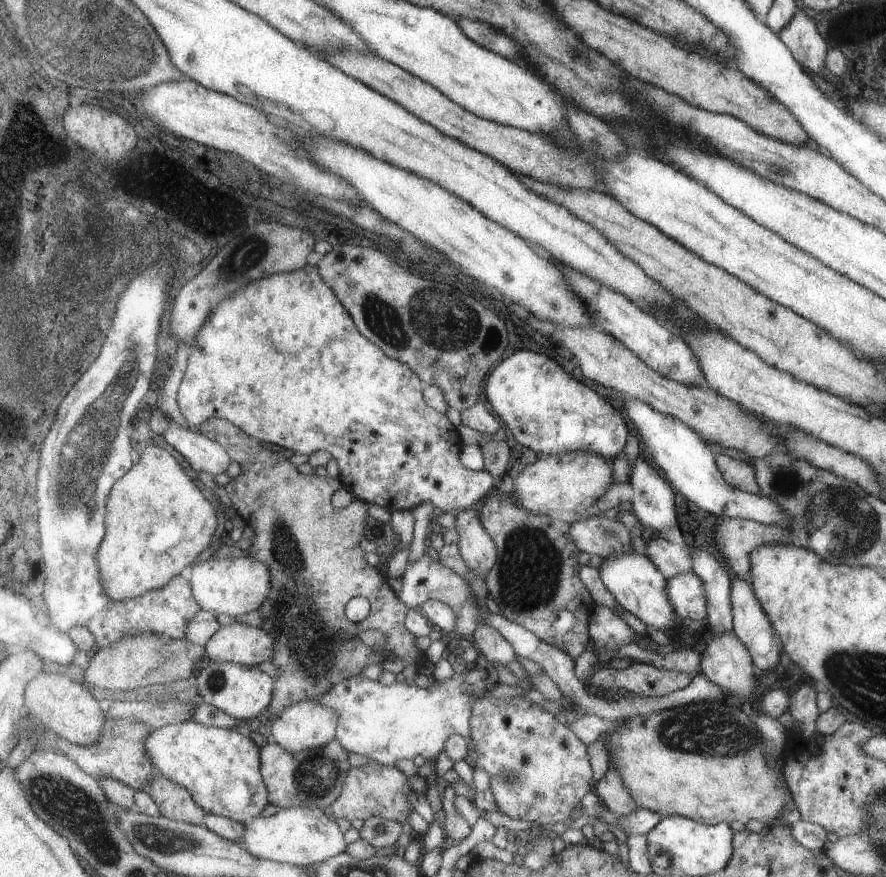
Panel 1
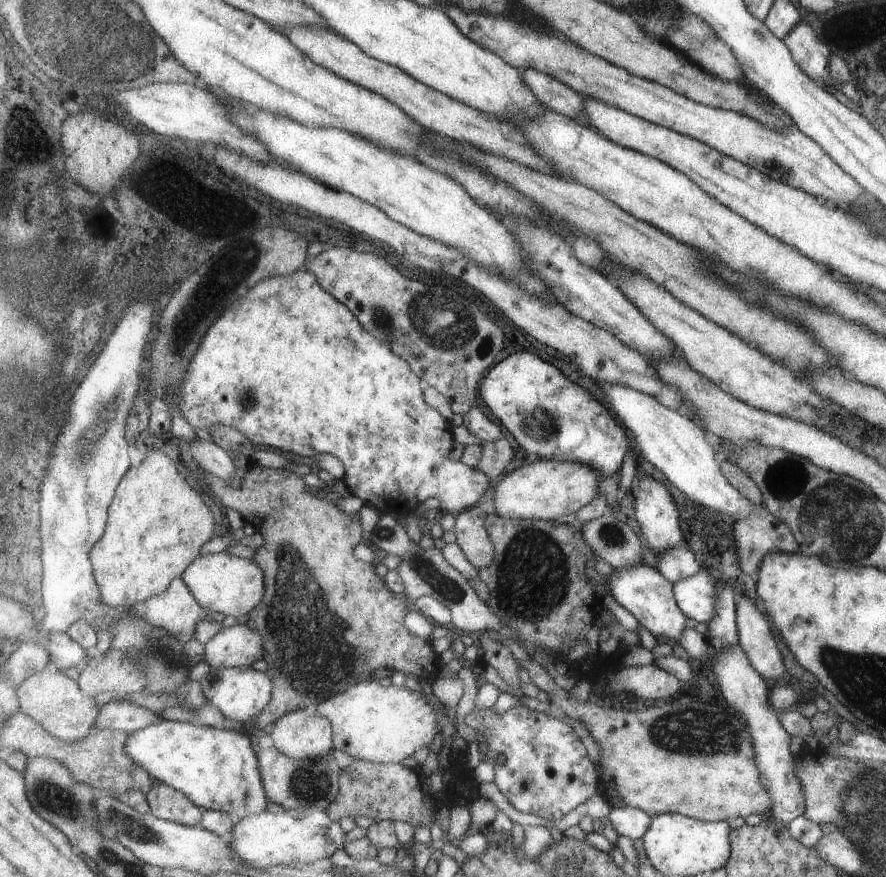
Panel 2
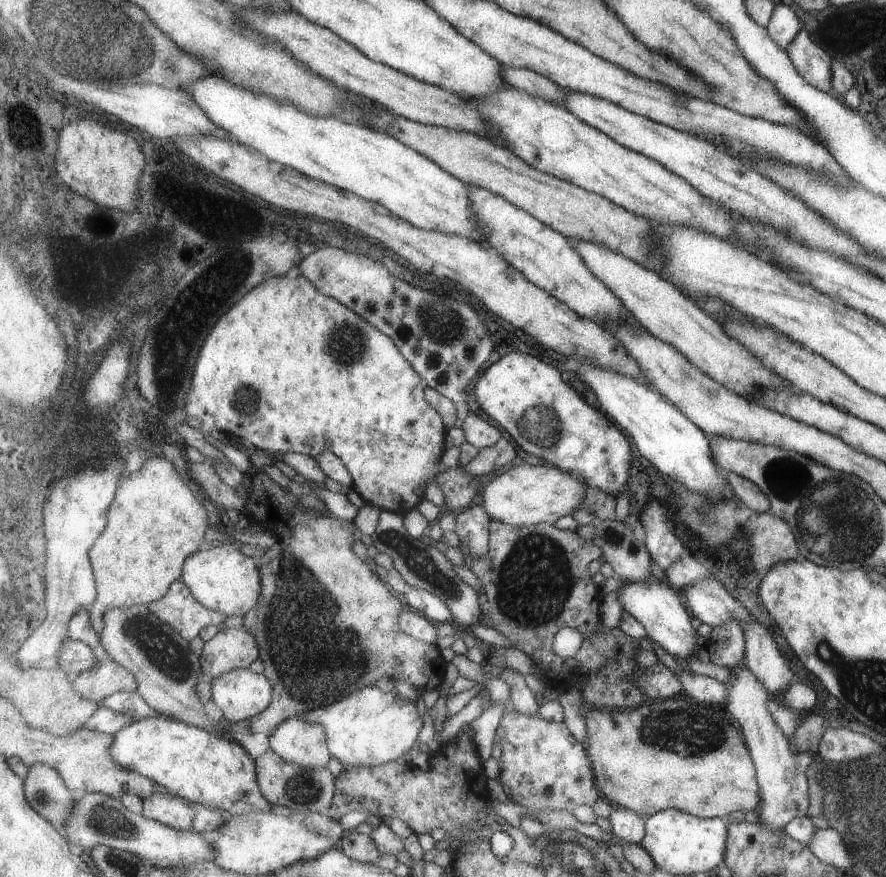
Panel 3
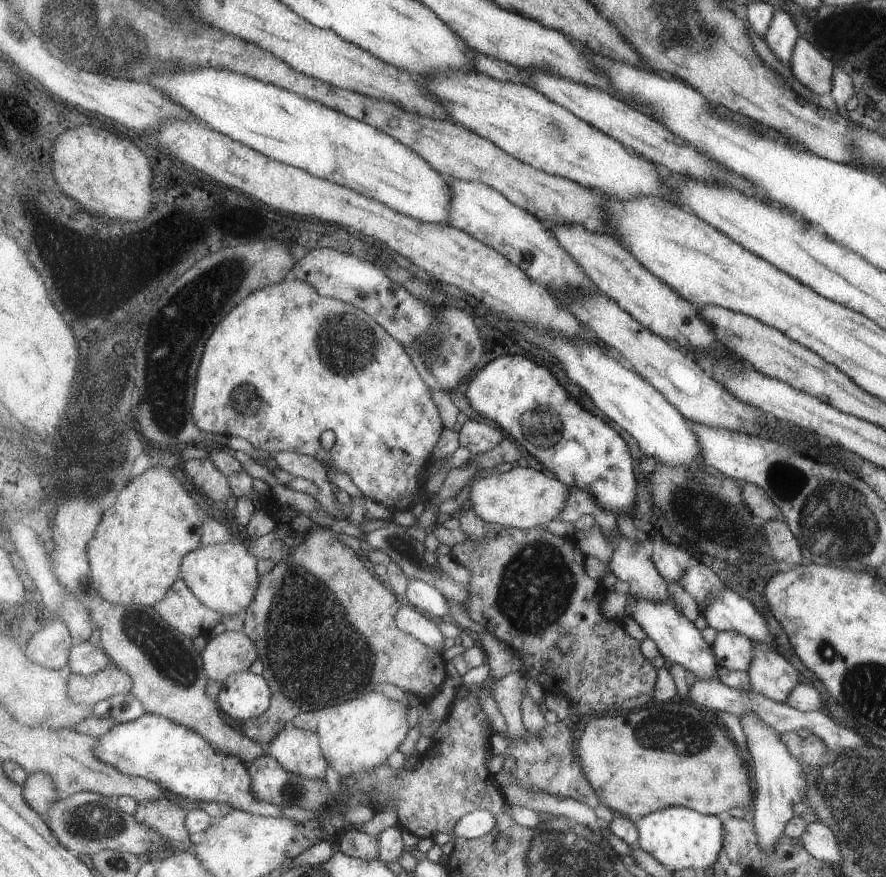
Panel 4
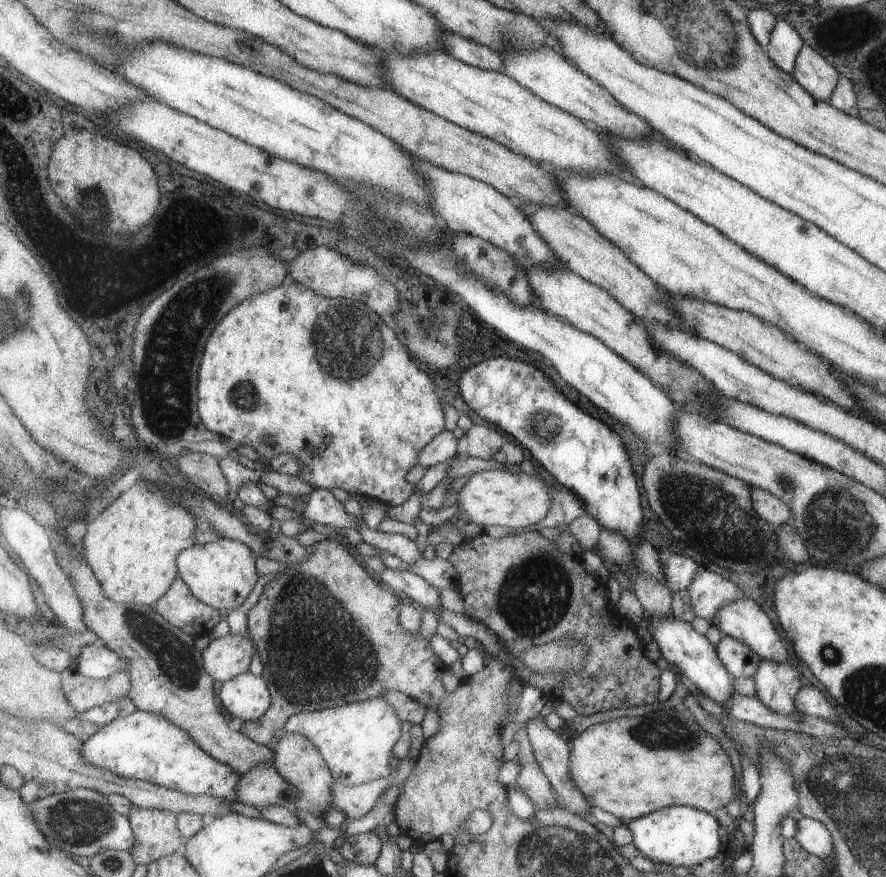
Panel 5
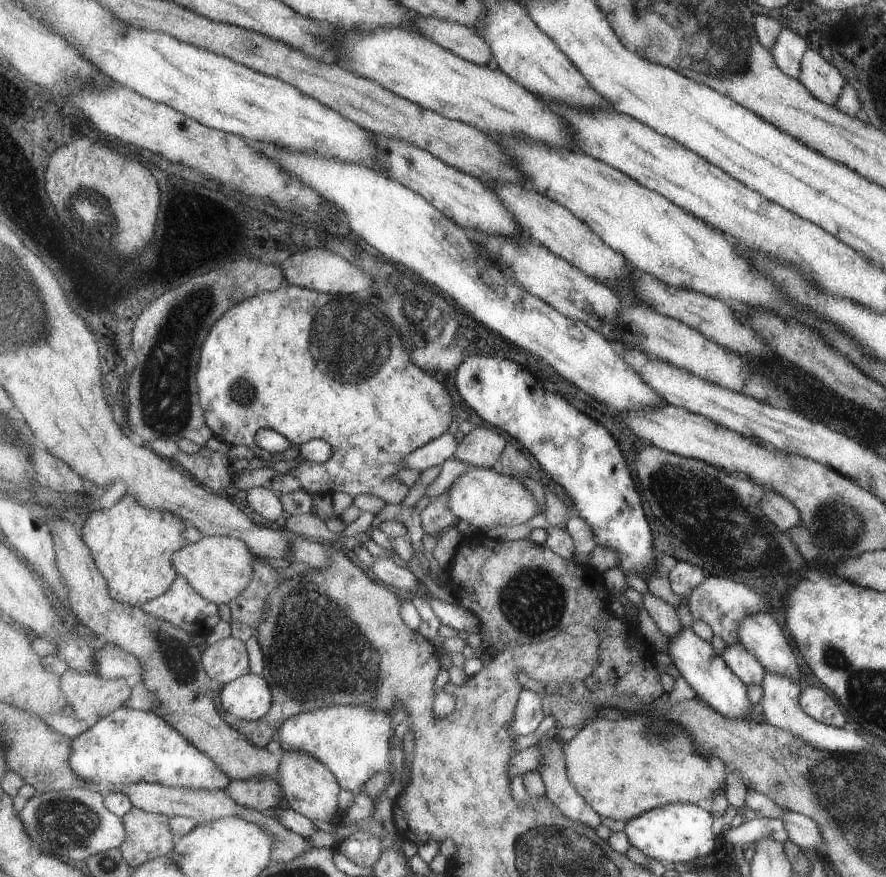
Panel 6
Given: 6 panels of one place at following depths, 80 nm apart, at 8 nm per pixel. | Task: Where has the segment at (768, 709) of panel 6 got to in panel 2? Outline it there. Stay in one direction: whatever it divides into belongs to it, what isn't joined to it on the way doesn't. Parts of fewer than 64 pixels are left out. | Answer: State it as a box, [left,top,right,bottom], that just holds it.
[734,593,785,682]

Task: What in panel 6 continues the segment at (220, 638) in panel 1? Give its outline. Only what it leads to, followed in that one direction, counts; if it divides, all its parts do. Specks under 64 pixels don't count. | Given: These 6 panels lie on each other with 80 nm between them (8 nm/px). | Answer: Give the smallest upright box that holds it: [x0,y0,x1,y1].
[202,636,250,685]

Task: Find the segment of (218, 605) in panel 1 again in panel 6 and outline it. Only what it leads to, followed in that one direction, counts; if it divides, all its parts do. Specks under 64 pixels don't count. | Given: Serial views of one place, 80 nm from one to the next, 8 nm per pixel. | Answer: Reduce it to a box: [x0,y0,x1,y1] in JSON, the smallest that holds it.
[174,535,255,604]

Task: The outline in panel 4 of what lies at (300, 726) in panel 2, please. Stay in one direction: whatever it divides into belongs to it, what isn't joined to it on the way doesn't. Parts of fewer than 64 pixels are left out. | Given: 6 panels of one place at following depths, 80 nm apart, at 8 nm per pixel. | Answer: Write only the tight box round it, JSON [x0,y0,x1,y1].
[269,725,329,779]

